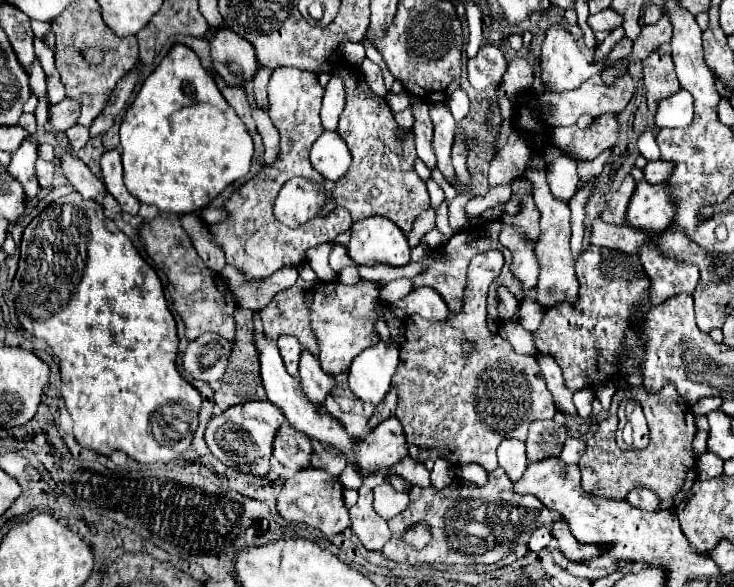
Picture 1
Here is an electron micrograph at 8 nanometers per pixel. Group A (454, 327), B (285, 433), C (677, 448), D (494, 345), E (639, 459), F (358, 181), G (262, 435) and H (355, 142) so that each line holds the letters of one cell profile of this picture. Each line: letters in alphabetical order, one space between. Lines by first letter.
A D
B
C E
F H
G

